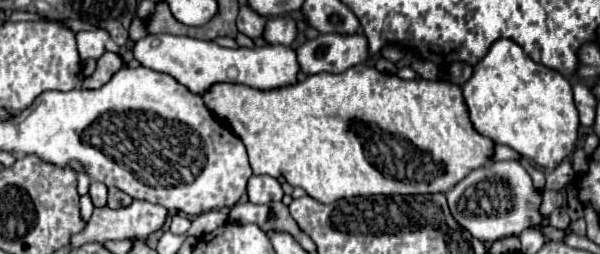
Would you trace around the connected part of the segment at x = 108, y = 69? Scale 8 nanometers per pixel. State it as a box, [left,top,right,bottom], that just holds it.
[82,52,122,90]

